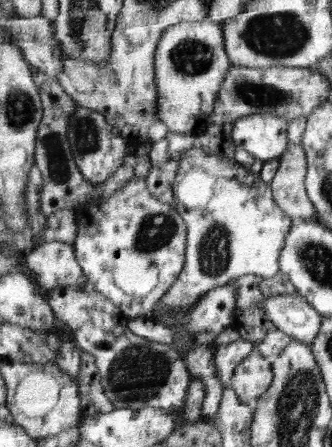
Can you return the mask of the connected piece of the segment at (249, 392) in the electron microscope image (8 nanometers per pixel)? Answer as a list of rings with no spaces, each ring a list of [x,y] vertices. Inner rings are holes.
[[[255,348],[235,370],[232,387],[244,404],[257,405],[274,380],[272,363]]]

